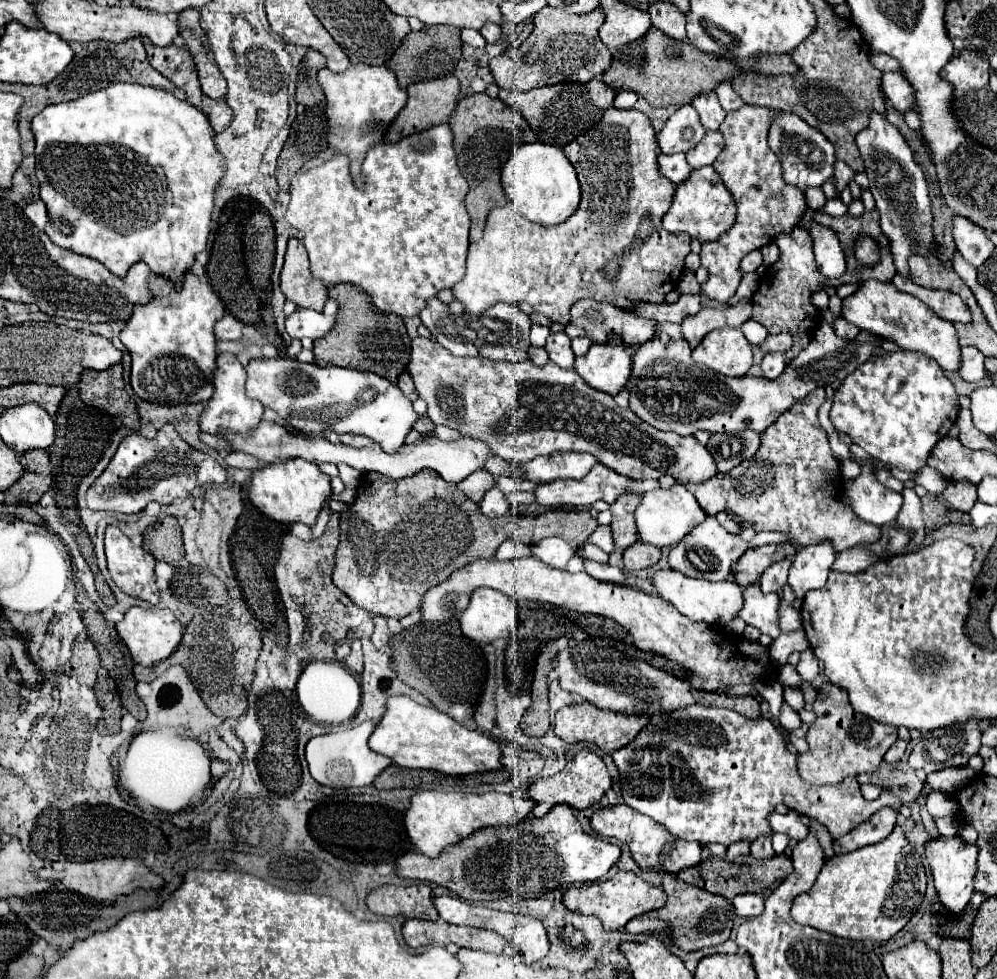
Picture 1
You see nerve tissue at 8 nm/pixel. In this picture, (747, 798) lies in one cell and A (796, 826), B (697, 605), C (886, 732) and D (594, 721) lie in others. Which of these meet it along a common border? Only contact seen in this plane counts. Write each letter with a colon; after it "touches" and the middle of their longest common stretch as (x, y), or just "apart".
A: touches (769, 822)
B: apart
C: touches (821, 784)
D: touches (634, 737)

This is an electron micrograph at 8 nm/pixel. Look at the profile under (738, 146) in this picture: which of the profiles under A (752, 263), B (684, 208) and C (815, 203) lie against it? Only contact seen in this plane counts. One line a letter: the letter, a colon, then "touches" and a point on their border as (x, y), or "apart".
A: touches (742, 259)
B: touches (734, 202)
C: touches (806, 198)

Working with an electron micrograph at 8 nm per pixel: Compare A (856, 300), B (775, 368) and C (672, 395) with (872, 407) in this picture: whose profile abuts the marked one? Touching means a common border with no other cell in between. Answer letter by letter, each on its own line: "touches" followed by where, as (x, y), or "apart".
A: touches (928, 356)
B: apart
C: touches (856, 368)

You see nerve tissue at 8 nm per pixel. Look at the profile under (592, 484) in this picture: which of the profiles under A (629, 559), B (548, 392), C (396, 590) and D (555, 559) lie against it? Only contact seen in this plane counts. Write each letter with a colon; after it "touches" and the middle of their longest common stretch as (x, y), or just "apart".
A: apart
B: touches (607, 466)
C: touches (571, 507)
D: apart

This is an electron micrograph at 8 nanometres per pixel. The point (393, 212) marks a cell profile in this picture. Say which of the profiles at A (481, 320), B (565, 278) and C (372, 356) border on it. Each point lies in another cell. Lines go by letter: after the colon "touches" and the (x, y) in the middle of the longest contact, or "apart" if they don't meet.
A: touches (426, 303)
B: touches (465, 265)
C: touches (369, 297)

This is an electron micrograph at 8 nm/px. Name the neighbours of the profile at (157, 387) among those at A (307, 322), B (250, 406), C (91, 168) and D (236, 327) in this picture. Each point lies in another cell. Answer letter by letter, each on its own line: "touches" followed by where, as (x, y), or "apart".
A: apart
B: touches (212, 379)
C: touches (171, 280)
D: touches (214, 325)

